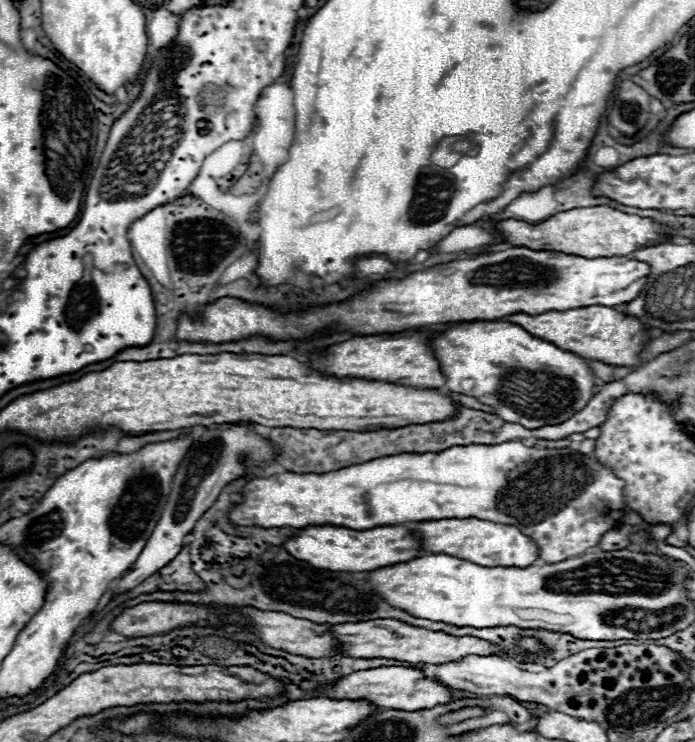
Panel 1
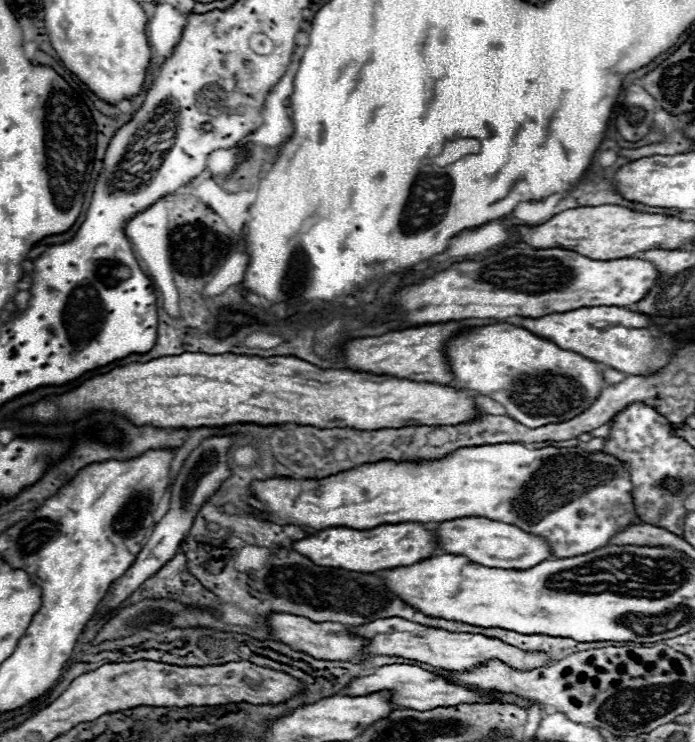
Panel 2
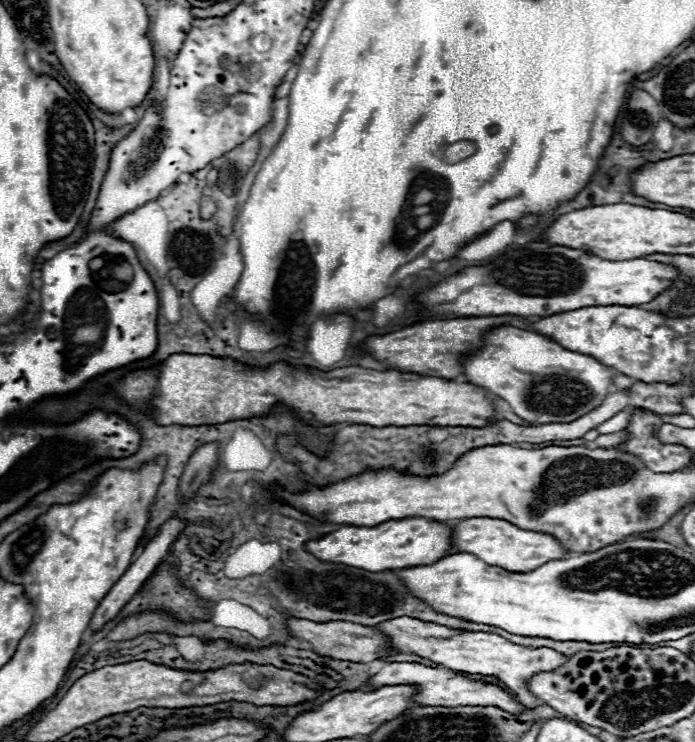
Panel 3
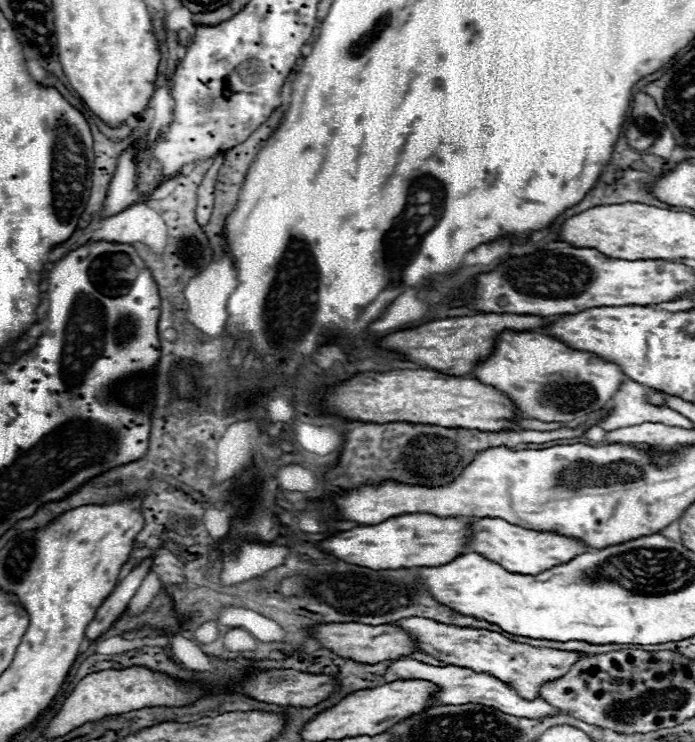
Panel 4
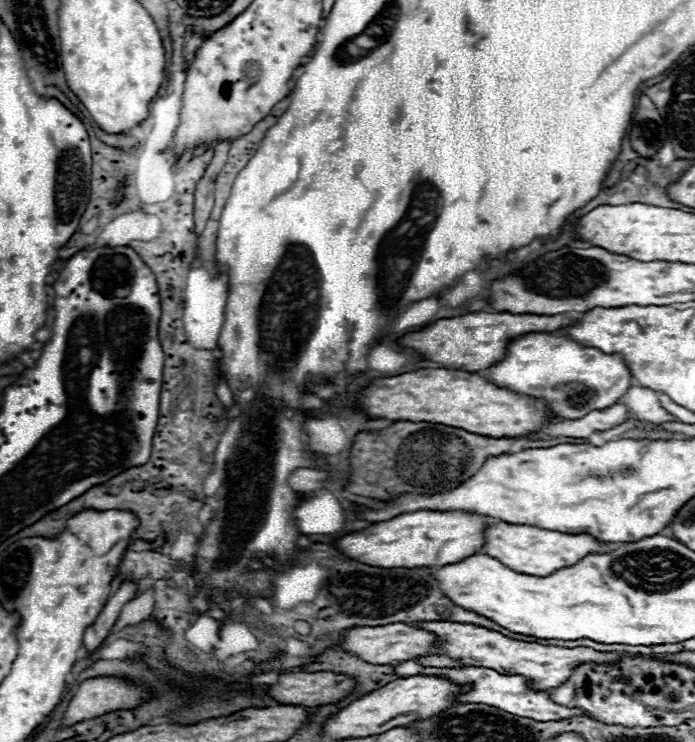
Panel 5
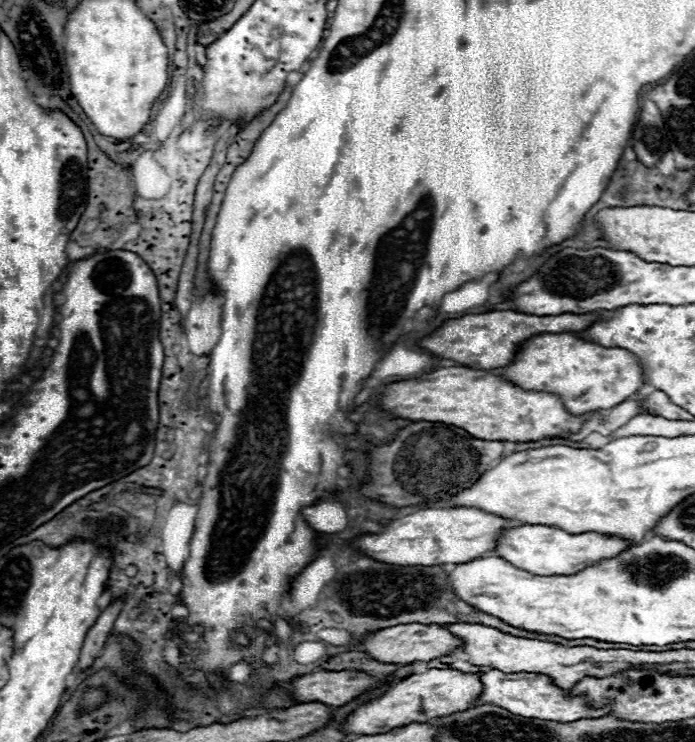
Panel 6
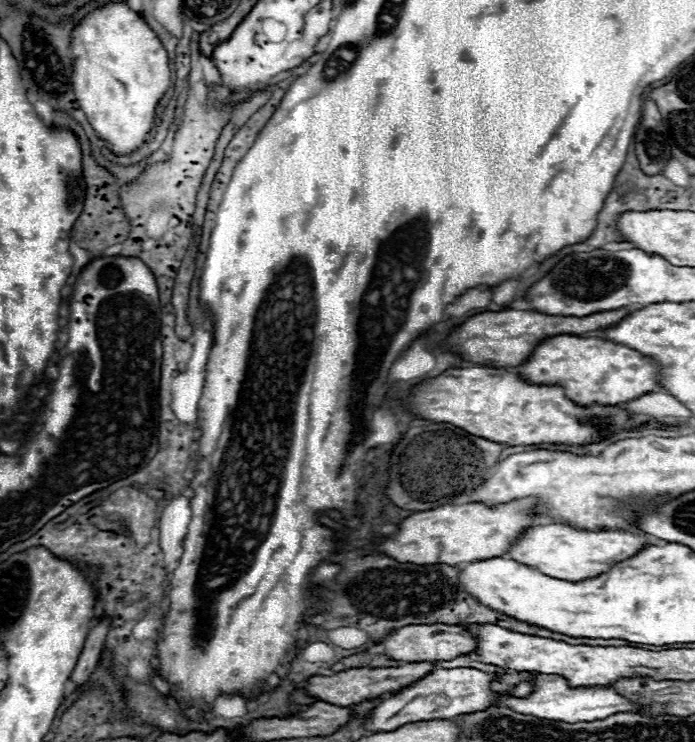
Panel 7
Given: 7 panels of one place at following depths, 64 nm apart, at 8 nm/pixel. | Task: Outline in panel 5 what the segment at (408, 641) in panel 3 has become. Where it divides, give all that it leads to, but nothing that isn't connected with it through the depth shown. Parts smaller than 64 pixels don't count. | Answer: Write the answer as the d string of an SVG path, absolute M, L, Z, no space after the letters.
M414 622L418 628L436 634L436 654L448 656L458 660L464 666L476 668L490 668L502 676L524 676L528 682L534 684L534 690L550 690L560 682L568 680L568 674L580 662L614 662L616 658L624 656L624 652L594 652L590 648L558 648L558 646L542 646L536 642L522 642L506 638L500 632L480 628L474 624L458 624L458 622Z

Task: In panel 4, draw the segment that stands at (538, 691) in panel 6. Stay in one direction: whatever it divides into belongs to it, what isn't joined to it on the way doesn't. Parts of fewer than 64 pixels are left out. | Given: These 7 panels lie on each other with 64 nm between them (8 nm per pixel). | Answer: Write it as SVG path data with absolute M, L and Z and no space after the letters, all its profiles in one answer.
M396 660L386 668L384 682L396 682L396 680L428 680L436 684L440 690L434 694L434 700L438 704L446 706L460 706L460 704L482 704L498 708L504 714L518 716L518 718L542 718L546 714L560 714L554 706L544 702L542 698L536 700L522 700L516 690L512 690L508 684L500 682L498 678L490 674L478 674L468 668L456 668L456 666L428 666L418 660Z

